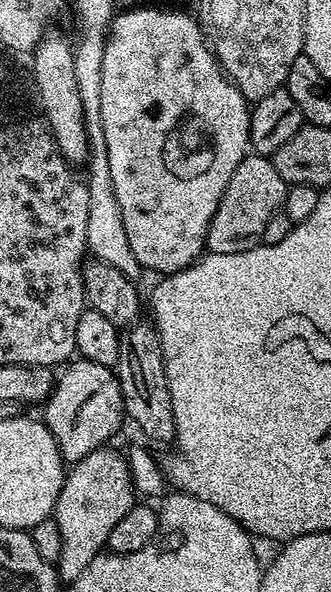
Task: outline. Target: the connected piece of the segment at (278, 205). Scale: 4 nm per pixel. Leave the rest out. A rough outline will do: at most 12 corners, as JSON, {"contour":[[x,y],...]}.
{"contour":[[244,156],[204,239],[214,254],[255,248],[289,185],[269,157]]}

